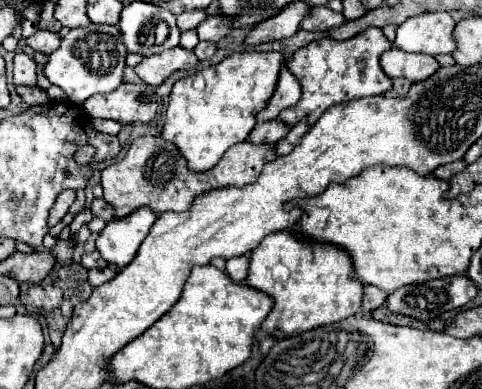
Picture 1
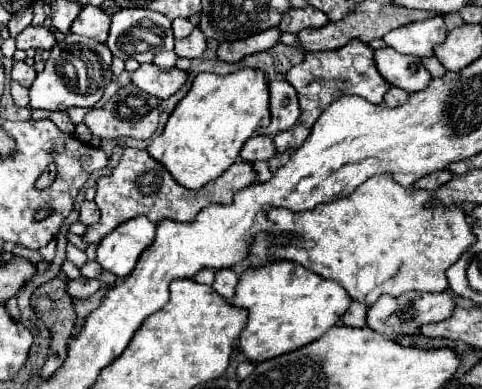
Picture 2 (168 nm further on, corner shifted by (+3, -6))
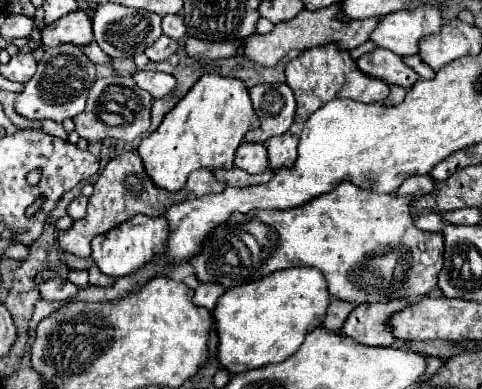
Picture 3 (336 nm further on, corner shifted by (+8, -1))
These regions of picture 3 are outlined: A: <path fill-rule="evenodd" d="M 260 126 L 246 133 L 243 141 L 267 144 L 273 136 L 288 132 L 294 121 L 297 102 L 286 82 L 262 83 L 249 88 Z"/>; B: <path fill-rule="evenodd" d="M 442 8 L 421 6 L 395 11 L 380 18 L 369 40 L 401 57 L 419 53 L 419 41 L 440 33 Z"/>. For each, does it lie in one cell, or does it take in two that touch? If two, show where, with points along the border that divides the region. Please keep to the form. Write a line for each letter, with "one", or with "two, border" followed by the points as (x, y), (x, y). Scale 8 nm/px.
A: one
B: one

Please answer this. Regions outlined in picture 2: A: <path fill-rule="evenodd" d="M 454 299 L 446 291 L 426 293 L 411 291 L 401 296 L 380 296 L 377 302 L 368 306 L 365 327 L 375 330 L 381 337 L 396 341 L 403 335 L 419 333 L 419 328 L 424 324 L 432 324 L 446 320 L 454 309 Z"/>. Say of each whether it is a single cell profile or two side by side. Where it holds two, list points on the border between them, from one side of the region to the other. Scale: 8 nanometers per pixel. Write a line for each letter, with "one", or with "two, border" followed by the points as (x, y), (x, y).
A: one

